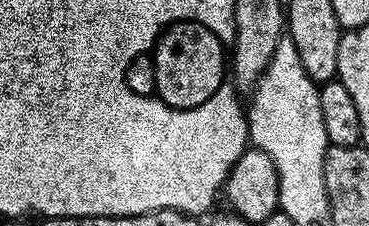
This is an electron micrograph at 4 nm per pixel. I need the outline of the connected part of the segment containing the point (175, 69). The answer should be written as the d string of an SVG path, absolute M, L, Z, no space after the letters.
M174 23L154 48L156 95L171 107L197 107L226 83L226 47L218 36L197 23Z

